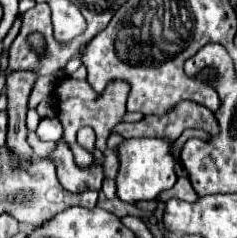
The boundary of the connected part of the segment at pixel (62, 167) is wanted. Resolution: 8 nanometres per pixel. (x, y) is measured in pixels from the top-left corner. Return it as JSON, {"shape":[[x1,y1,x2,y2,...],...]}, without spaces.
{"shape":[[59,140,57,148,47,156,55,168,57,168,57,176,59,182,65,190,69,192,85,192,85,190,101,190,101,182,103,182,103,168,101,162,105,158,103,152,95,152,95,162,89,168,81,168,77,166,73,152,69,148,67,142]]}

